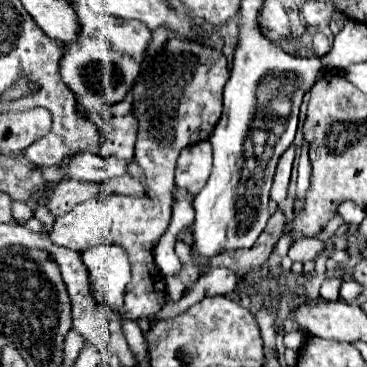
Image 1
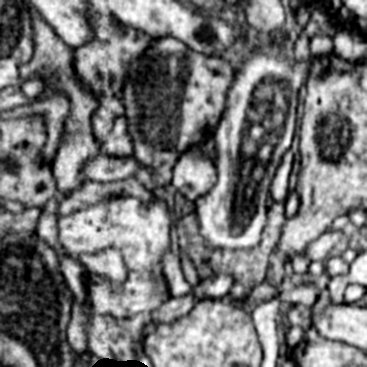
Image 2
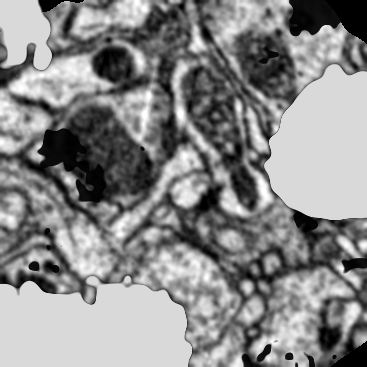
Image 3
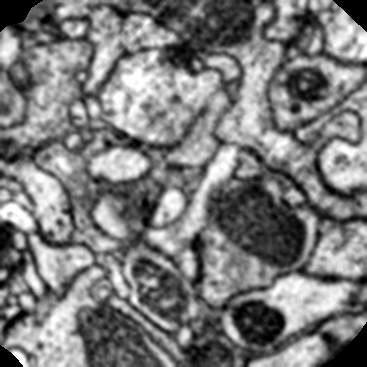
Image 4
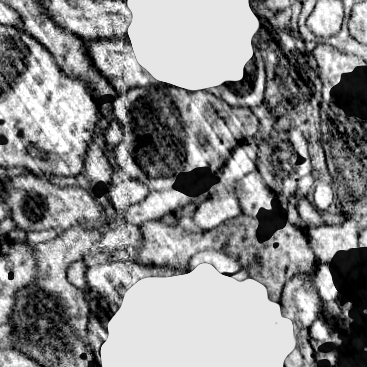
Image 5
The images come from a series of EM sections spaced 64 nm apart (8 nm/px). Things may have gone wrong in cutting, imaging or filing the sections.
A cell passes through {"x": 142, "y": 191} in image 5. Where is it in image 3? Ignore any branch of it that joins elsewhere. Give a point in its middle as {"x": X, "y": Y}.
{"x": 106, "y": 211}

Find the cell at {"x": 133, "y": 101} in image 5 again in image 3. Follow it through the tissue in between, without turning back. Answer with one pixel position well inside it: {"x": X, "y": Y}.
{"x": 116, "y": 142}

